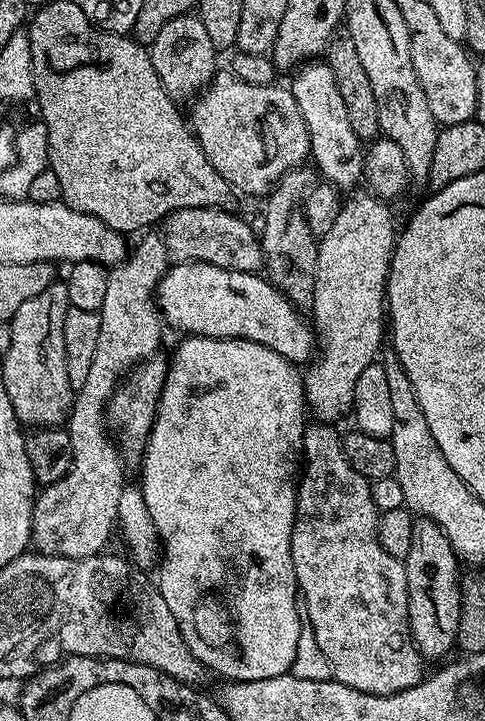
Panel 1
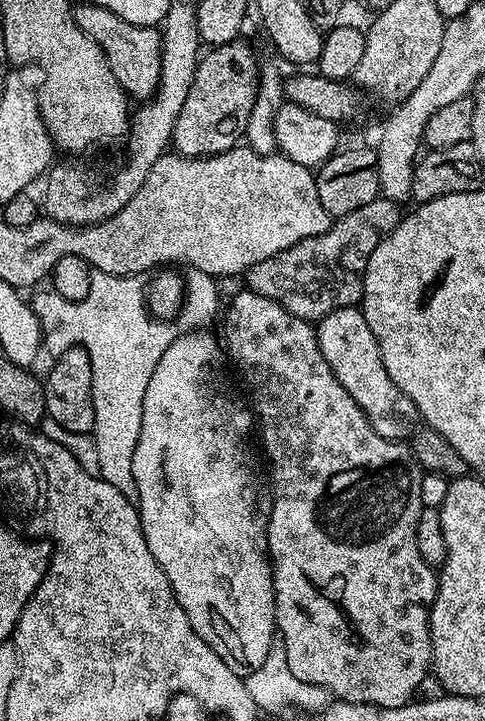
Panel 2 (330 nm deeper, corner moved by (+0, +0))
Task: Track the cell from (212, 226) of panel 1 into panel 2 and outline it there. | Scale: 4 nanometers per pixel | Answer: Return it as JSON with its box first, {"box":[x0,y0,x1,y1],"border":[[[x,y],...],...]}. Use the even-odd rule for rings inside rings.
{"box":[246,198,402,322],"border":[[[378,198],[374,202],[366,202],[366,206],[354,210],[349,216],[337,219],[332,228],[326,230],[326,234],[306,238],[290,246],[290,250],[282,254],[266,258],[266,262],[258,262],[258,266],[254,266],[246,273],[247,287],[253,292],[274,298],[293,314],[309,322],[318,322],[334,310],[357,307],[364,298],[364,275],[370,262],[370,254],[374,254],[378,242],[382,242],[400,225],[402,219],[400,208],[401,205],[395,200]]]}

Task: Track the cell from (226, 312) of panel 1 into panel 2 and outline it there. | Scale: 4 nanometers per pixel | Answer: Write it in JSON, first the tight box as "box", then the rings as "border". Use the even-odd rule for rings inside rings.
{"box":[318,307,422,442],"border":[[[354,307],[326,314],[318,321],[318,335],[326,362],[330,362],[338,382],[342,382],[342,386],[346,386],[346,390],[358,402],[374,430],[378,430],[378,434],[387,440],[404,442],[415,436],[422,424],[420,411],[414,402],[410,402],[410,398],[406,398],[406,394],[402,394],[402,390],[398,390],[398,386],[394,386],[390,374],[386,374],[378,342],[370,326],[366,326],[363,311]]]}

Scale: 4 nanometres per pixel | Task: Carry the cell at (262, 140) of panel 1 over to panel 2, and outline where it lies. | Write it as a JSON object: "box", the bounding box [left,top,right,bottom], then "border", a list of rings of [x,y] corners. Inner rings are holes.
{"box":[72,2,162,102],"border":[[[91,2],[76,4],[72,9],[74,22],[78,22],[78,30],[86,34],[106,54],[106,62],[110,62],[110,70],[116,81],[124,88],[129,97],[143,102],[151,100],[157,84],[160,83],[160,67],[162,66],[162,50],[160,32],[155,27],[134,26],[134,22],[126,22],[126,18],[118,18],[114,10],[106,10],[106,6],[94,6]]]}

